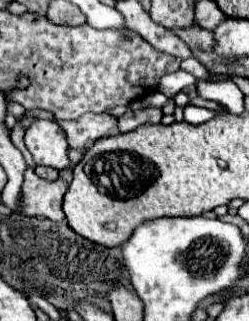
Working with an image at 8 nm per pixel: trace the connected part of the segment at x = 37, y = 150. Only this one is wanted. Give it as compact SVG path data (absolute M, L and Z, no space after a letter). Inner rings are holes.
M35 120L25 134L25 146L31 152L35 164L51 166L55 170L73 170L69 160L69 144L65 132L55 120Z

